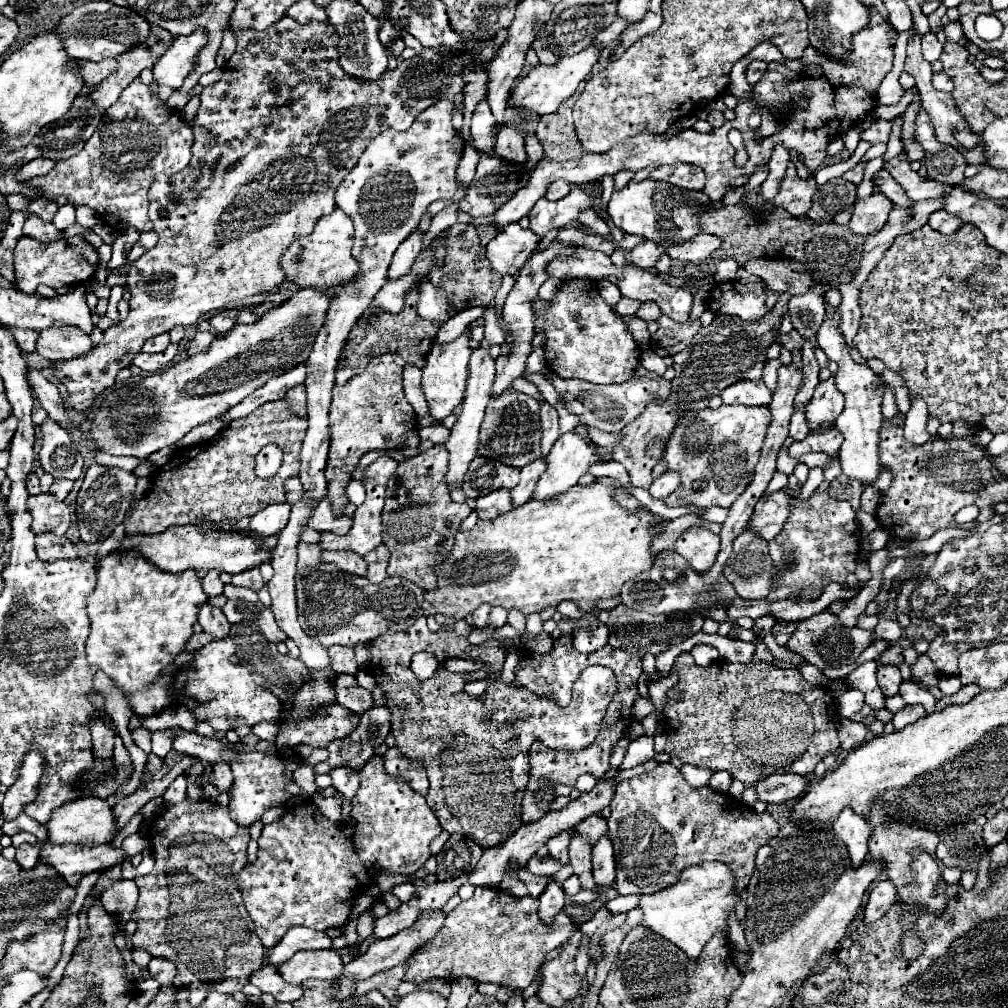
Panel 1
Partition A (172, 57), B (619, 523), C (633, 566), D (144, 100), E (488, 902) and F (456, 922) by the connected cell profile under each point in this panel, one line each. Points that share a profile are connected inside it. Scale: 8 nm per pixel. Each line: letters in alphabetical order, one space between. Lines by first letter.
A
B C
D
E F

